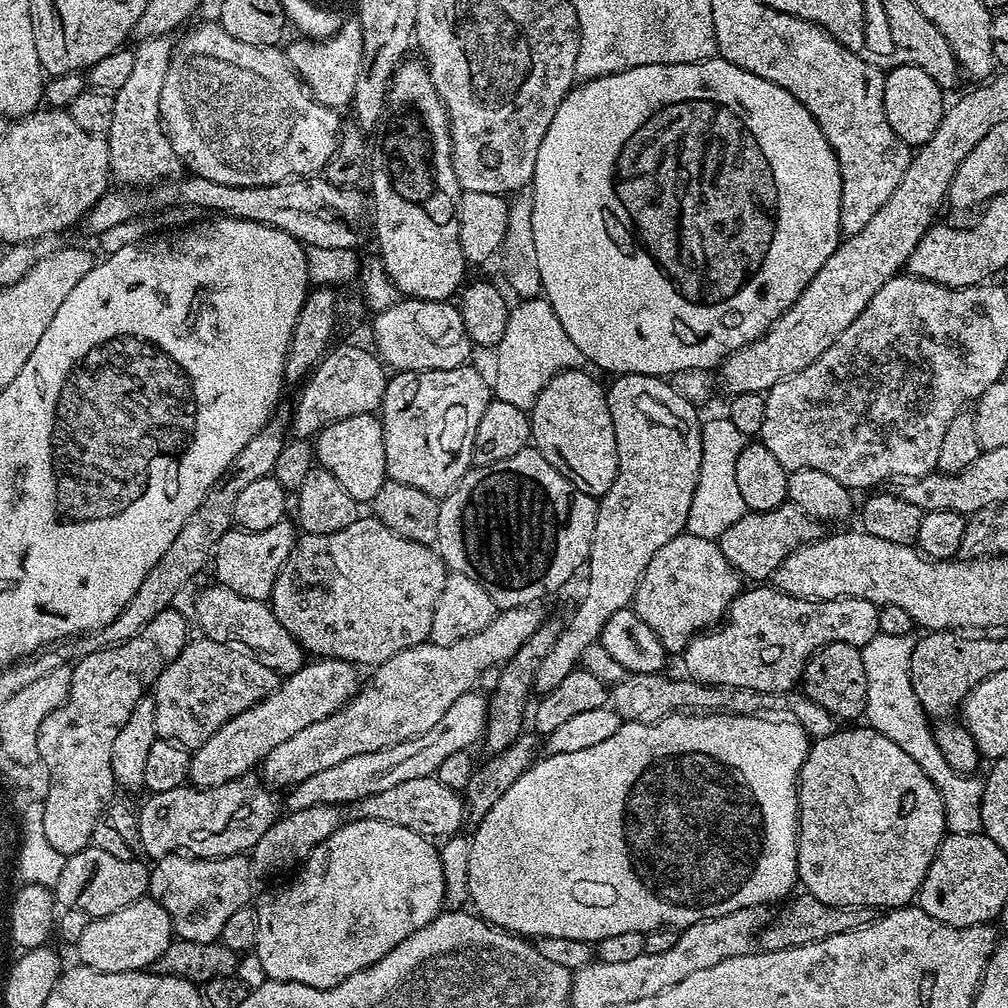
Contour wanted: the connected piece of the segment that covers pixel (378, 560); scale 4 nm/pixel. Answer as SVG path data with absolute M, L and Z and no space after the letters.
M365 514L346 526L346 530L334 534L301 535L274 582L270 607L274 618L278 618L305 653L316 658L346 660L353 666L375 666L386 662L386 658L394 658L398 650L428 640L445 575L446 565L439 551L402 538L375 516Z

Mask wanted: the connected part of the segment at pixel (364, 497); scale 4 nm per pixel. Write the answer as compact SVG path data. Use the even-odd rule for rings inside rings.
M358 414L354 418L342 418L333 424L325 424L315 437L314 447L319 467L330 470L330 474L342 482L342 490L346 490L350 498L358 502L371 502L374 494L378 494L388 471L384 426L375 415Z

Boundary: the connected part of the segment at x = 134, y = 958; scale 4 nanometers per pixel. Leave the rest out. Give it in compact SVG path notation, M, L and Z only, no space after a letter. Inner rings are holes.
M145 898L122 910L114 910L109 916L89 919L74 952L80 955L79 963L86 968L99 972L139 972L151 969L156 960L166 954L173 939L172 923L166 910L162 910L156 900Z

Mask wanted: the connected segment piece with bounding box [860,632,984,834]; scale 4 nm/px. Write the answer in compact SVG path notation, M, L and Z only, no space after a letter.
M880 632L860 649L862 666L866 666L866 706L863 719L867 727L878 734L886 734L890 742L895 742L902 750L906 750L906 754L910 754L910 758L914 758L914 762L922 766L926 778L934 782L942 798L944 817L948 823L947 831L974 834L982 829L984 780L979 775L954 770L954 766L950 766L950 762L942 758L942 750L938 750L933 725L922 710L918 694L914 694L914 686L910 682L910 658L916 649L916 642L915 635Z

